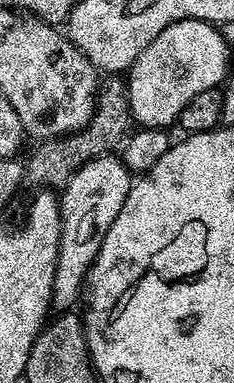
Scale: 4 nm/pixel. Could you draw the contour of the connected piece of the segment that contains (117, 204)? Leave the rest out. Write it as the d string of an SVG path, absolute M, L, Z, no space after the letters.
M105 154L88 160L88 164L81 166L68 180L68 184L61 187L62 235L52 299L55 311L69 311L74 306L73 302L83 297L86 274L100 252L100 244L104 244L108 228L112 228L112 220L116 220L120 208L124 208L124 200L128 200L131 185L130 169L122 163L121 157Z

